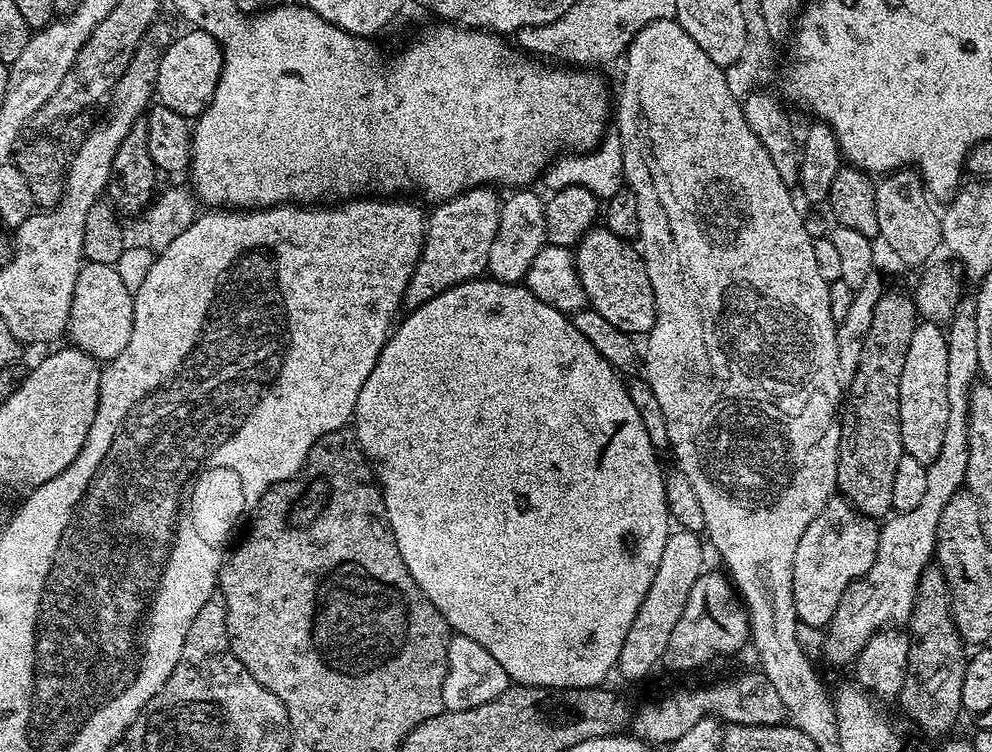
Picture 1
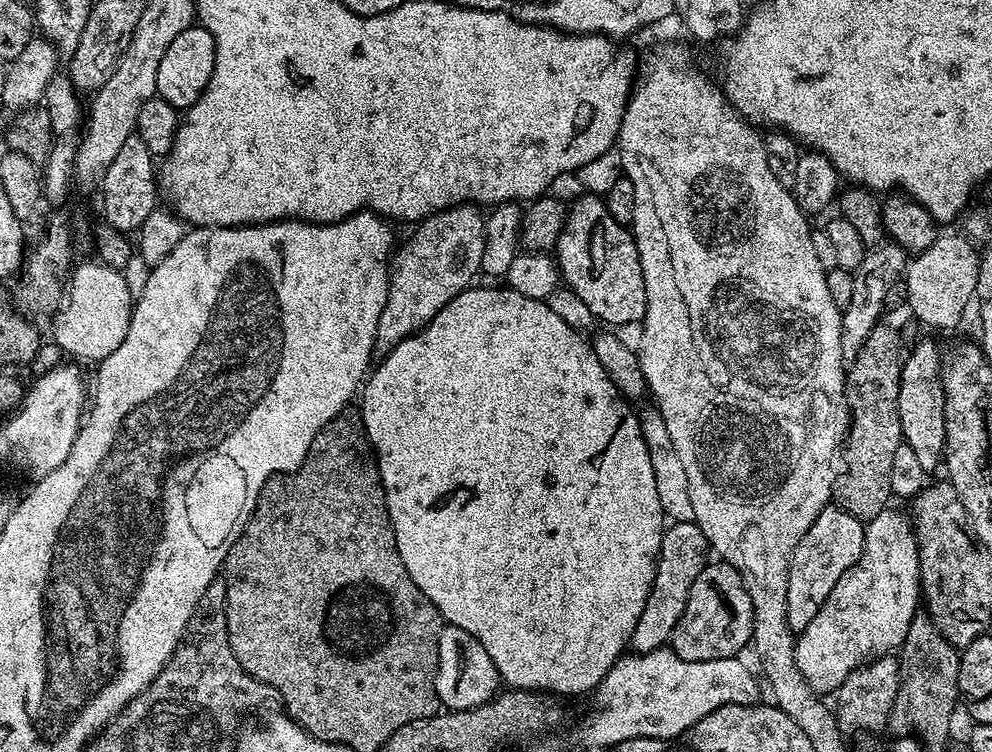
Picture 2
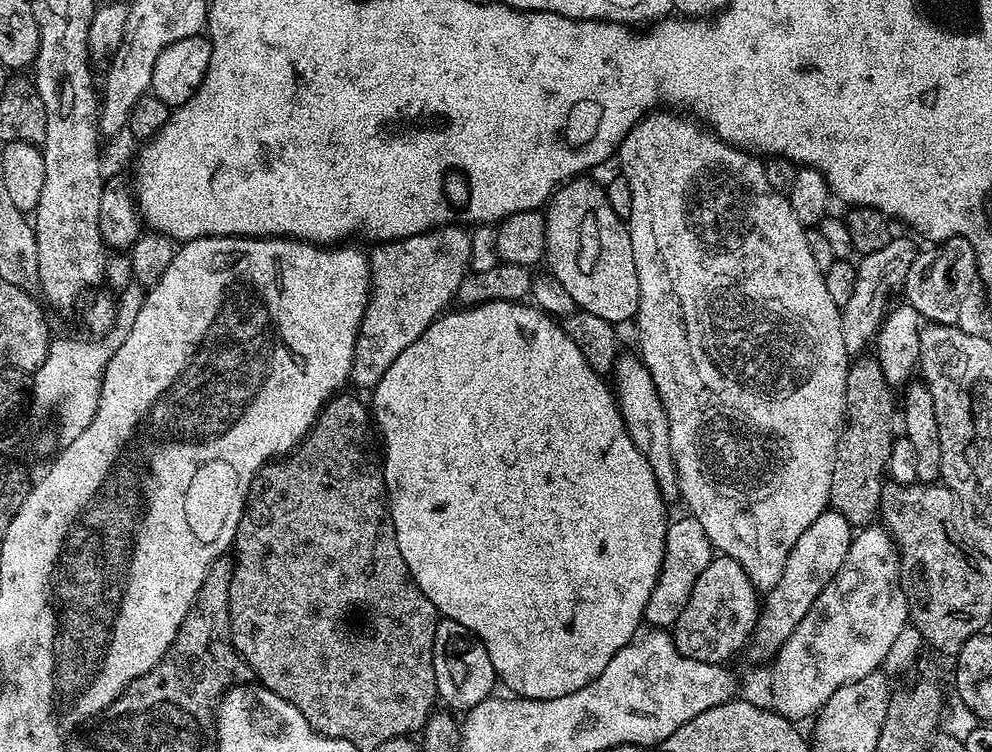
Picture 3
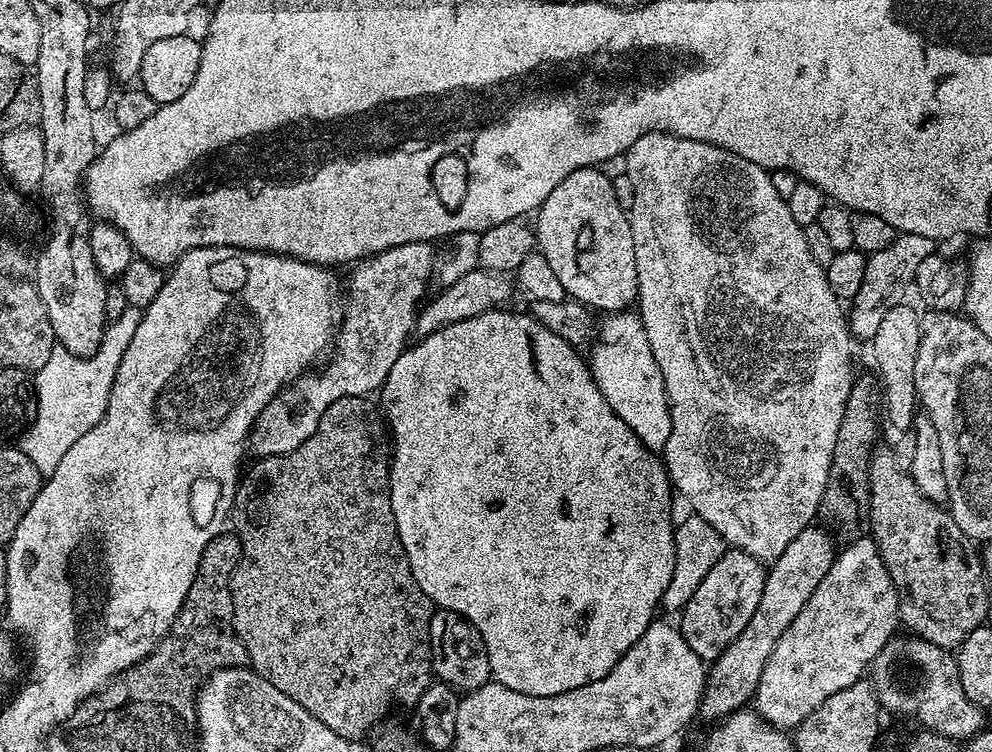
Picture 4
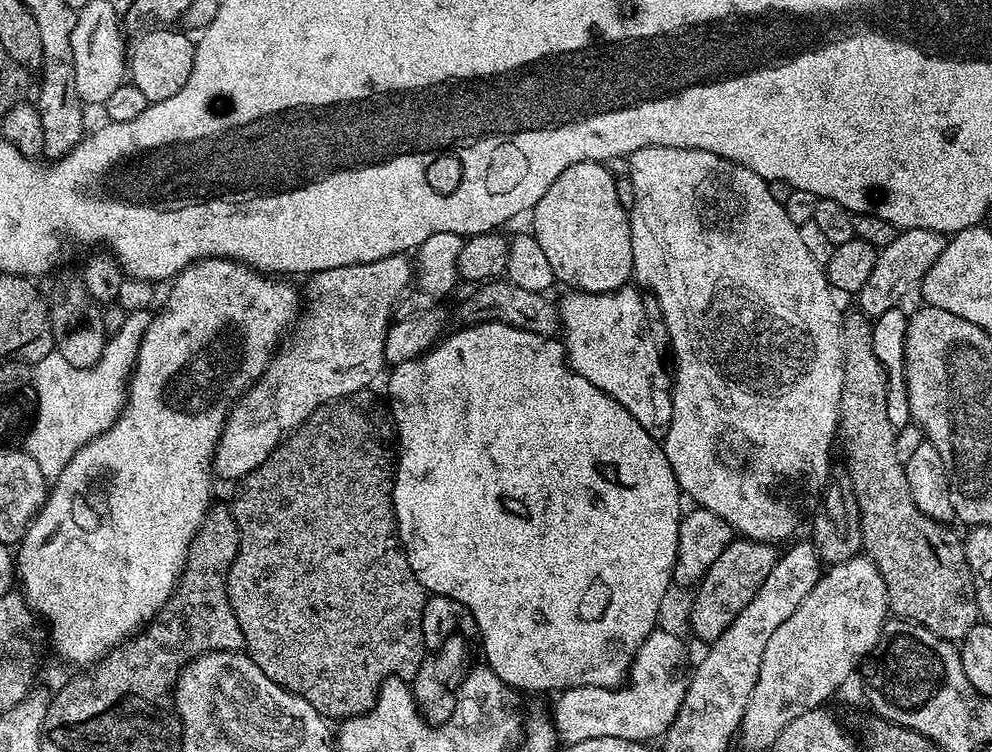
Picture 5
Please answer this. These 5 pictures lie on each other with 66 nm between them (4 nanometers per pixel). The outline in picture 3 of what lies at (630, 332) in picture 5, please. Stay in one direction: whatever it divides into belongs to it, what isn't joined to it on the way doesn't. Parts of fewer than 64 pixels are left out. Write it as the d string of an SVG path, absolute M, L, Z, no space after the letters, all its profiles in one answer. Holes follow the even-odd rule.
M624 354L617 359L614 369L615 376L614 395L619 403L620 413L625 424L628 425L628 433L634 446L638 446L638 450L642 450L642 458L646 458L646 462L650 462L650 470L654 470L660 497L665 502L679 501L680 483L674 466L674 454L670 450L670 422L666 410L662 406L662 398L658 394L654 378L650 376L650 370L644 365L644 361L640 359L639 355L627 356Z

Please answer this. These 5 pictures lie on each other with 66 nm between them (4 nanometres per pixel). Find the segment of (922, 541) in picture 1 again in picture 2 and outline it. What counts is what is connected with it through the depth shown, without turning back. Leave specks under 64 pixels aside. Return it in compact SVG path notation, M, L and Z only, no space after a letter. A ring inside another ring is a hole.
M885 510L864 526L864 549L858 562L838 582L834 582L834 590L830 590L830 598L814 614L810 626L796 636L796 661L798 670L802 670L802 678L806 678L809 686L818 694L835 693L846 682L846 678L856 668L861 668L869 660L892 654L899 649L906 638L906 630L910 630L910 622L918 615L918 605L922 600L920 591L920 559L916 545L916 530L907 515Z

